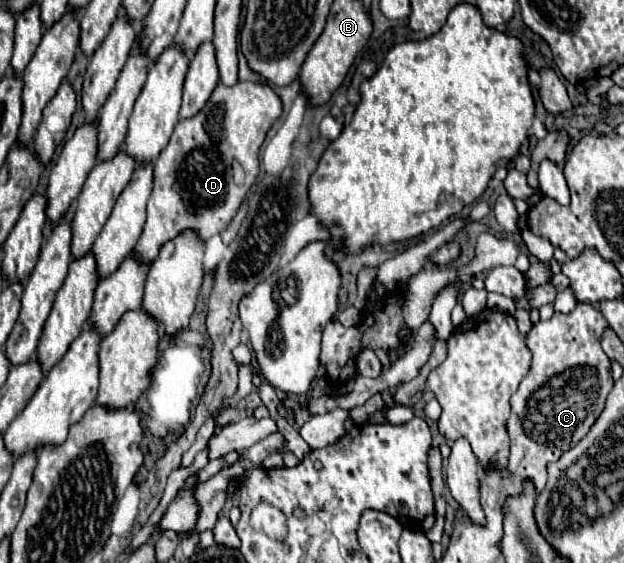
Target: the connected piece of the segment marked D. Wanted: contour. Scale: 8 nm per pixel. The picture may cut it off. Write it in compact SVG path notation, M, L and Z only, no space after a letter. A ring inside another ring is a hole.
M238 82L232 88L218 84L208 104L194 118L180 120L176 124L168 146L154 162L154 188L148 198L146 224L134 246L138 262L152 266L152 262L158 258L160 246L164 246L164 242L176 238L176 234L184 230L194 230L202 242L208 242L208 238L220 234L232 222L250 186L256 182L260 170L258 150L266 138L266 132L280 114L282 114L282 102L270 86L264 86L260 82ZM236 168L242 170L242 176L236 174Z

